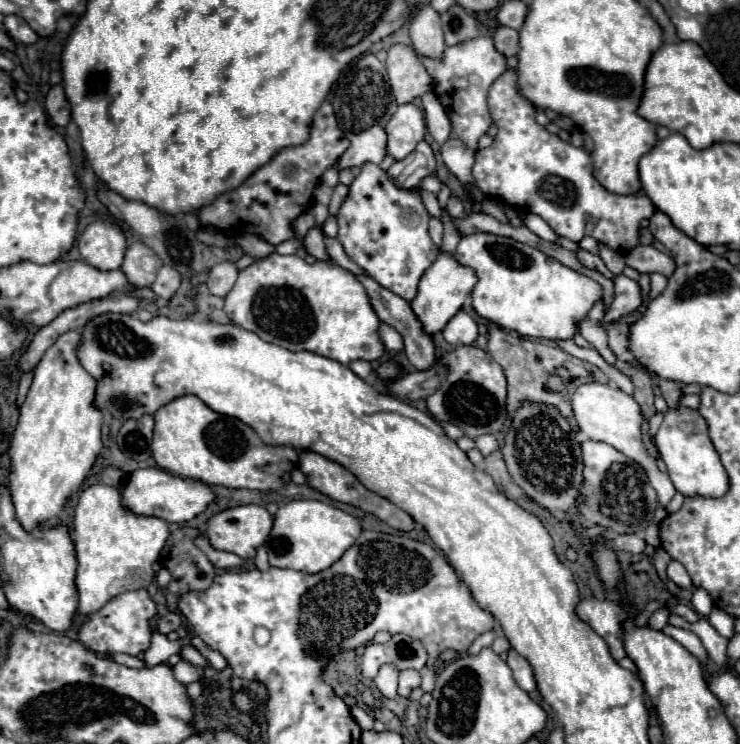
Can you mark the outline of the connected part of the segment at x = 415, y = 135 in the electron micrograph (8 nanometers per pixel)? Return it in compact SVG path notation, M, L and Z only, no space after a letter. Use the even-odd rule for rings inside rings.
M414 103L400 105L386 125L388 155L394 157L396 161L402 161L424 139L424 133L426 125L422 109L418 109Z

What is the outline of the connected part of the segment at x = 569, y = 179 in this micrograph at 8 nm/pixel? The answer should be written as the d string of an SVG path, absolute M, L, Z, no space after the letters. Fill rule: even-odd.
M508 69L494 81L494 85L488 91L488 107L490 107L492 119L498 127L498 135L494 137L494 143L490 147L476 151L476 161L474 161L474 169L472 169L476 185L480 187L480 191L484 195L488 195L496 201L506 201L512 207L526 207L526 211L540 215L560 237L572 239L576 243L582 237L590 235L596 241L604 241L606 245L610 245L616 251L620 249L620 253L626 253L638 245L640 221L648 219L656 211L652 201L644 193L622 197L622 195L614 195L608 189L604 189L592 175L594 173L592 157L582 147L574 147L574 145L562 141L558 135L548 133L542 125L536 123L534 105L530 101L526 101L524 97L520 97L516 91L516 71L514 69Z

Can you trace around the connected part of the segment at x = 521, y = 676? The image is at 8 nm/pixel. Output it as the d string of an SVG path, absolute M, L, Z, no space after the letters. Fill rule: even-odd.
M510 649L510 651L508 651L508 659L506 659L506 663L508 663L510 669L514 671L514 679L516 679L516 683L518 683L524 691L530 693L530 691L536 689L534 671L532 671L530 663L528 663L524 657L520 657L514 649Z

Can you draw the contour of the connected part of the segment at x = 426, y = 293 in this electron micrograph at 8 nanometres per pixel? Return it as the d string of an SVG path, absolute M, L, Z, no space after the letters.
M444 253L438 255L434 265L430 269L426 269L426 273L422 275L420 285L418 285L418 293L416 293L414 301L410 303L412 313L422 323L422 329L426 335L434 335L434 333L444 329L444 325L454 317L454 313L460 311L460 307L464 305L472 287L476 285L476 281L478 279L476 279L474 271L458 265L458 261L452 255L444 255Z

